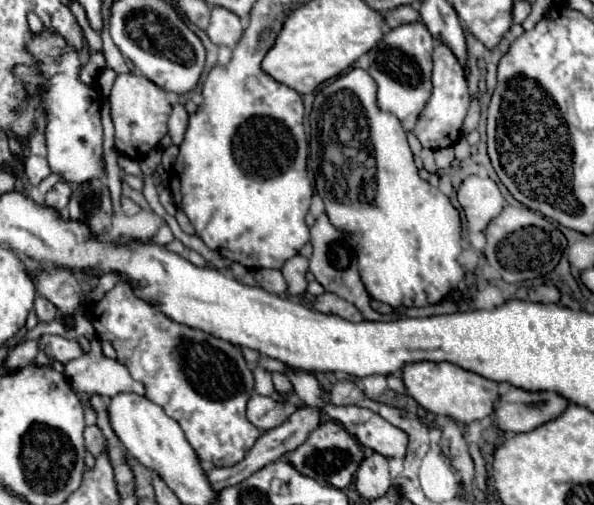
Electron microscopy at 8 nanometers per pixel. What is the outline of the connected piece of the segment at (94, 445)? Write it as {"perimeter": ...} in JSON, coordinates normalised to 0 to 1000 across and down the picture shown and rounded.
{"perimeter":[[[163,842],[143,850],[143,881],[146,881],[146,893],[157,905],[167,905],[170,901],[170,893],[177,885],[177,869],[173,869],[173,861],[170,861],[170,853],[167,853]]]}

